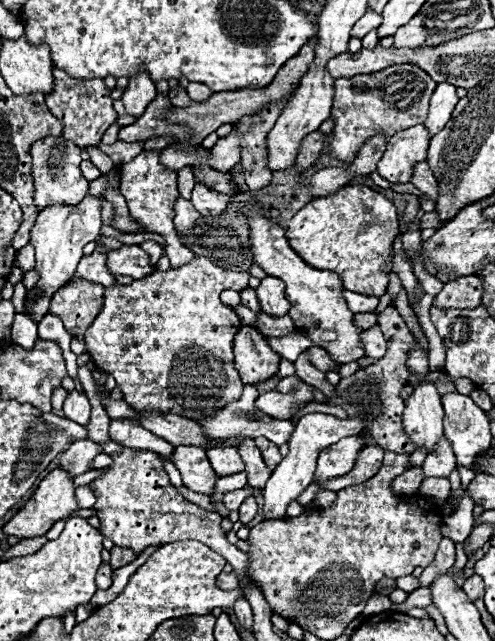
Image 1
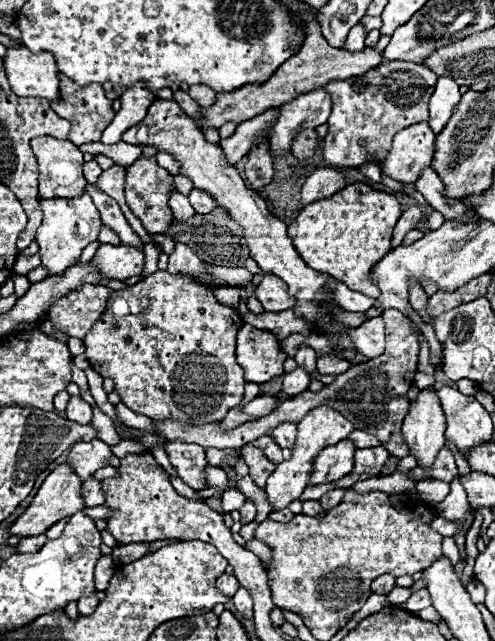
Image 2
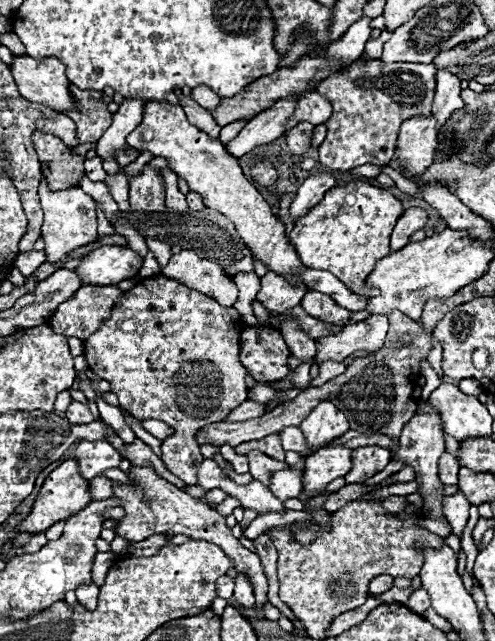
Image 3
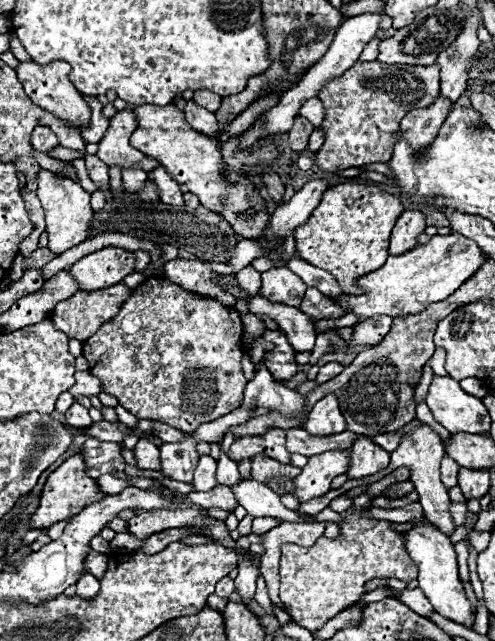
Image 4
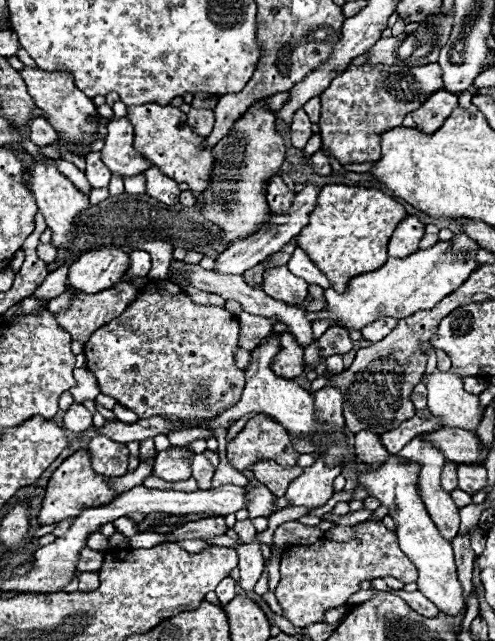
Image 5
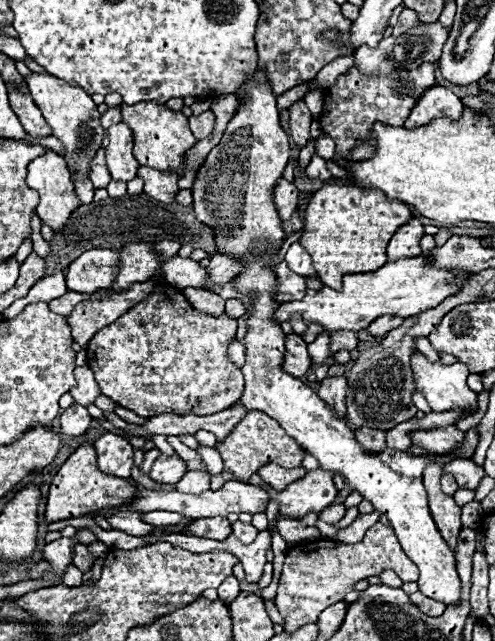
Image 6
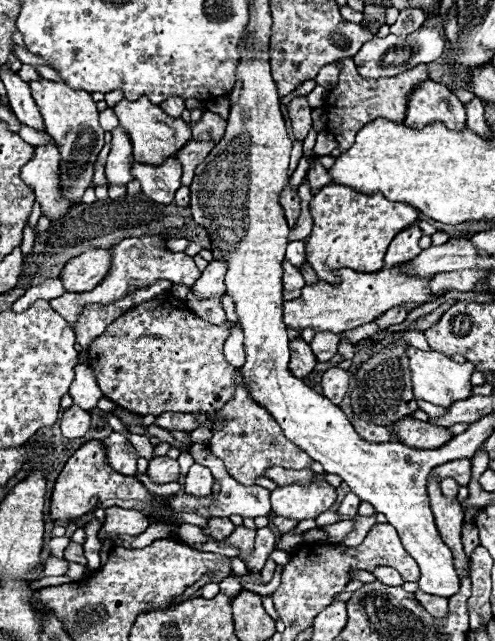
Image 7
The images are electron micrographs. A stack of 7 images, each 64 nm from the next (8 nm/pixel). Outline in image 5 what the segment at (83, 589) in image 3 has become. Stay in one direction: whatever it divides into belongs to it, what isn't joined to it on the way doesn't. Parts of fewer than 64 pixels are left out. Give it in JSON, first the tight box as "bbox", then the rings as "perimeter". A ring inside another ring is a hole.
{"bbox":[78,572,99,592],"perimeter":[[[82,572],[79,575],[78,590],[82,592],[91,592],[98,588],[99,573],[97,572]]]}

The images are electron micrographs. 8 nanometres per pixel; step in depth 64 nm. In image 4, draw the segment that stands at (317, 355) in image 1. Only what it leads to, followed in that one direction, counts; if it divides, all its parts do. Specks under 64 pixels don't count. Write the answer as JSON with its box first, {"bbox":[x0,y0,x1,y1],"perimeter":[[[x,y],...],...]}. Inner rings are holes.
{"bbox":[316,362,344,384],"perimeter":[[[328,362],[328,364],[324,364],[324,368],[320,368],[320,374],[318,374],[316,382],[322,384],[322,382],[326,382],[326,380],[338,376],[342,370],[344,370],[344,366],[342,366],[340,362]]]}

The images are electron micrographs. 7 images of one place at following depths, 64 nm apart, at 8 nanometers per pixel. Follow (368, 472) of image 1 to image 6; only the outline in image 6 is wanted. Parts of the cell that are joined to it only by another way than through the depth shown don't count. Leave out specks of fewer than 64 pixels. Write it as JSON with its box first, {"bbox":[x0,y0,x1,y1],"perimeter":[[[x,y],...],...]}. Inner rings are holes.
{"bbox":[356,426,386,452],"perimeter":[[[362,426],[362,428],[356,430],[356,440],[366,450],[378,452],[378,450],[384,450],[384,446],[386,446],[386,430],[374,430],[374,428]]]}

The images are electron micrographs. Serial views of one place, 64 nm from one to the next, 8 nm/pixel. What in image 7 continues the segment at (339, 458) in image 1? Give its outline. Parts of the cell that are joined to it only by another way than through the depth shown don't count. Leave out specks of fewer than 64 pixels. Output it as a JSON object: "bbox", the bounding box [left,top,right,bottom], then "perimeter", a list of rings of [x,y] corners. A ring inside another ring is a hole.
{"bbox":[272,474,336,522],"perimeter":[[[318,474],[316,478],[320,482],[314,482],[314,486],[294,484],[272,490],[272,510],[296,522],[316,518],[326,512],[336,500],[336,490],[326,482],[324,474]]]}

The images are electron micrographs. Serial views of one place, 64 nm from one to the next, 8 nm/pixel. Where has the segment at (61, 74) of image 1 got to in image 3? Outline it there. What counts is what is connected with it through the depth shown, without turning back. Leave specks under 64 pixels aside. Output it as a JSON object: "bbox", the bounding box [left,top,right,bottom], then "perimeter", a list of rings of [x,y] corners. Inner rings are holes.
{"bbox":[64,84,112,144],"perimeter":[[[70,84],[70,92],[78,102],[78,110],[70,110],[64,114],[76,122],[76,134],[80,144],[96,144],[112,122],[112,114],[108,112],[106,102],[102,102],[102,92],[78,90],[74,84]]]}

